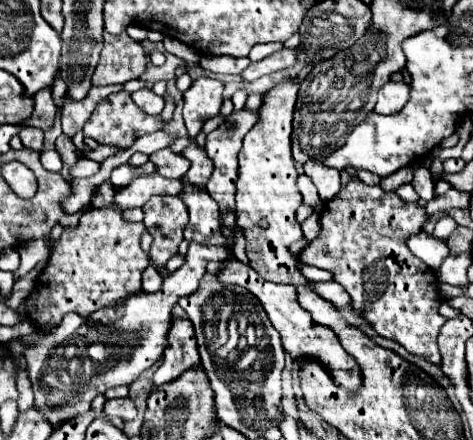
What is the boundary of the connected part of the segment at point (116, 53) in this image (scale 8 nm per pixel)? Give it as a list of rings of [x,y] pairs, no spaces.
[[[109,32],[103,34],[105,46],[99,58],[99,64],[93,72],[91,84],[125,84],[127,80],[139,78],[147,64],[145,46],[139,40],[133,40],[127,32],[113,36]]]

